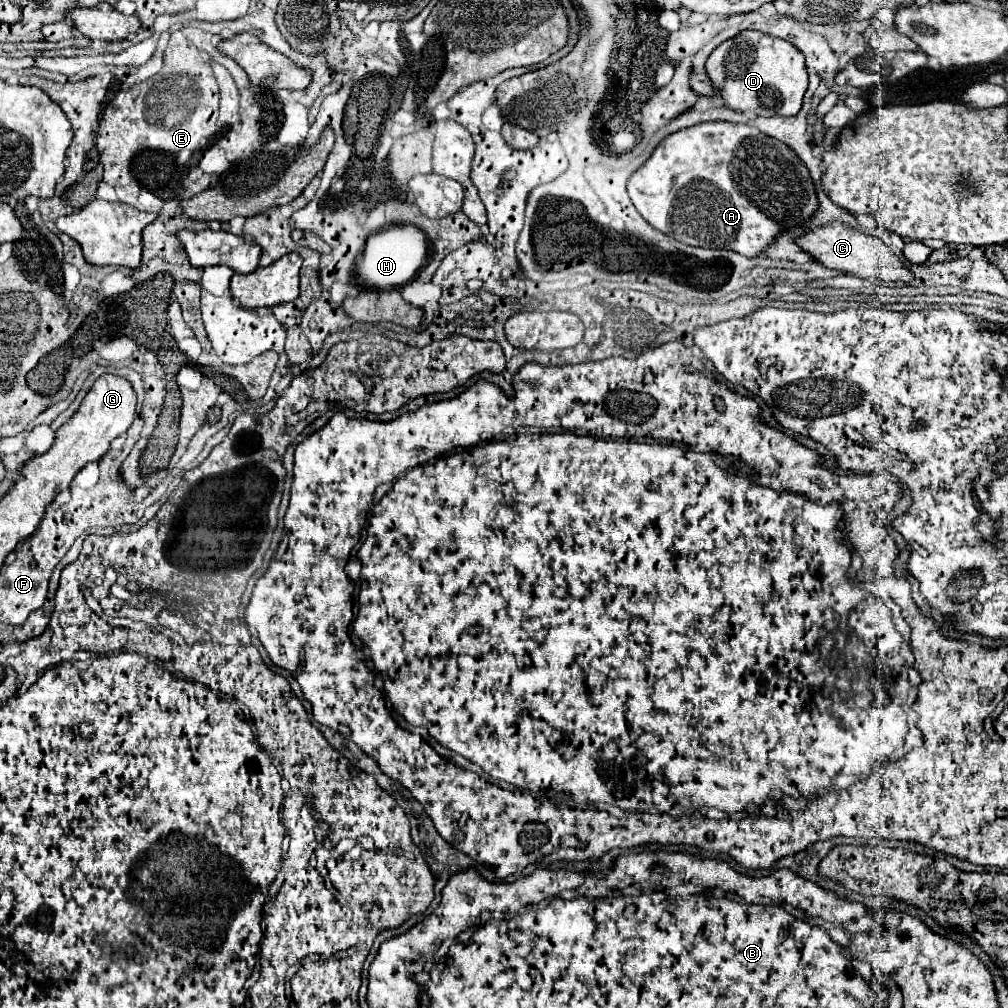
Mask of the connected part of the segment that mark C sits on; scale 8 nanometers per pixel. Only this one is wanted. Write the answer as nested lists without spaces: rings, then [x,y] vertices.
[[[832,223],[824,229],[814,229],[804,237],[800,237],[798,245],[822,265],[834,271],[856,275],[860,279],[882,279],[882,281],[902,281],[902,283],[910,283],[914,279],[914,273],[906,267],[906,263],[900,257],[896,257],[878,237],[860,233],[850,225]]]

